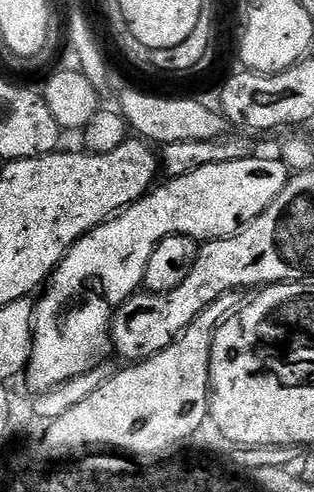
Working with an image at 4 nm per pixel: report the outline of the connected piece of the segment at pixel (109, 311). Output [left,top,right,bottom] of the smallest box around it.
[25,154,289,393]

